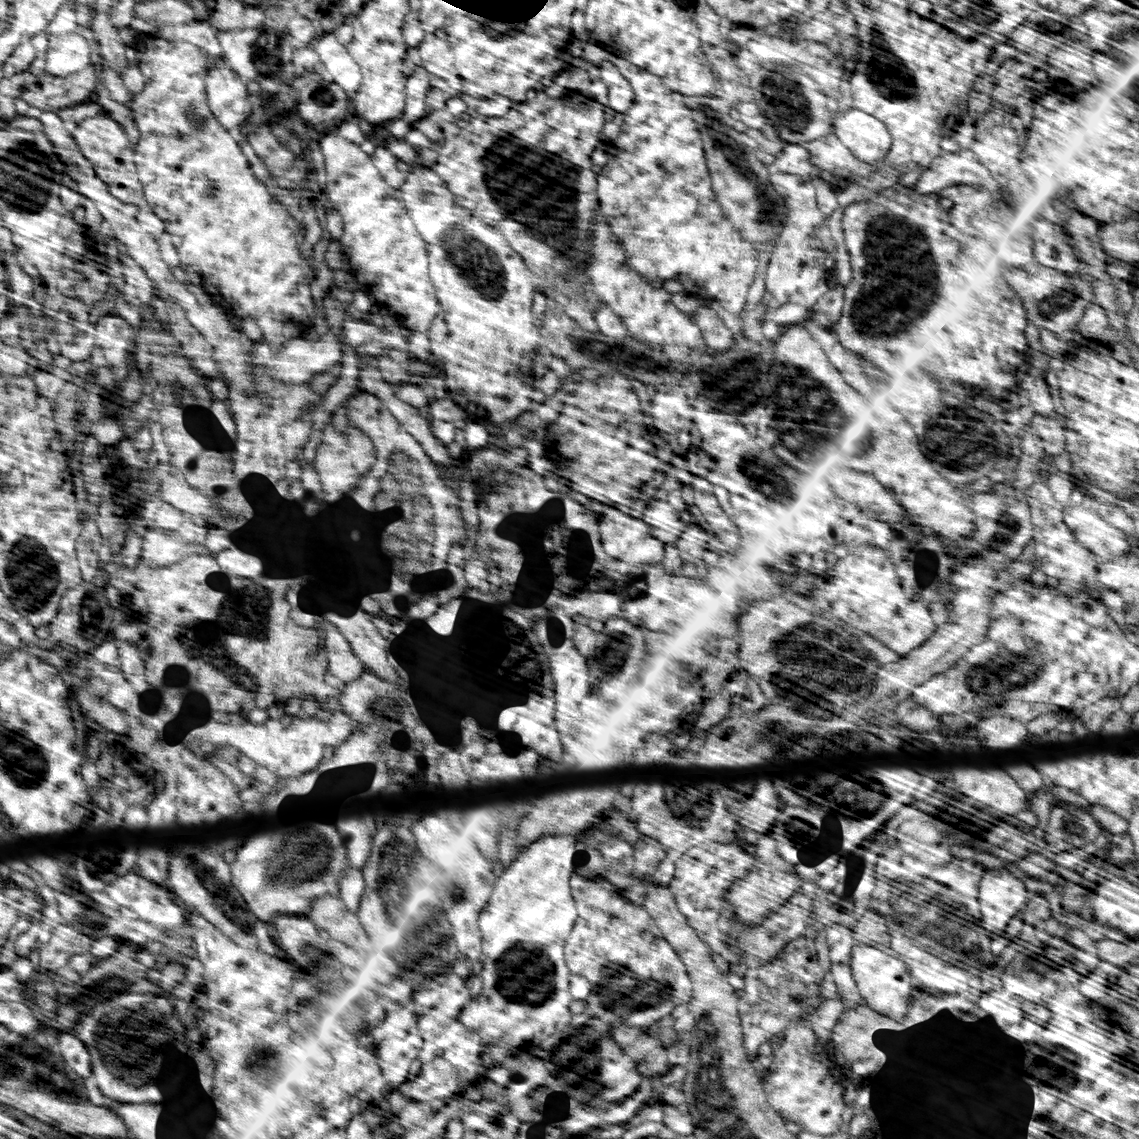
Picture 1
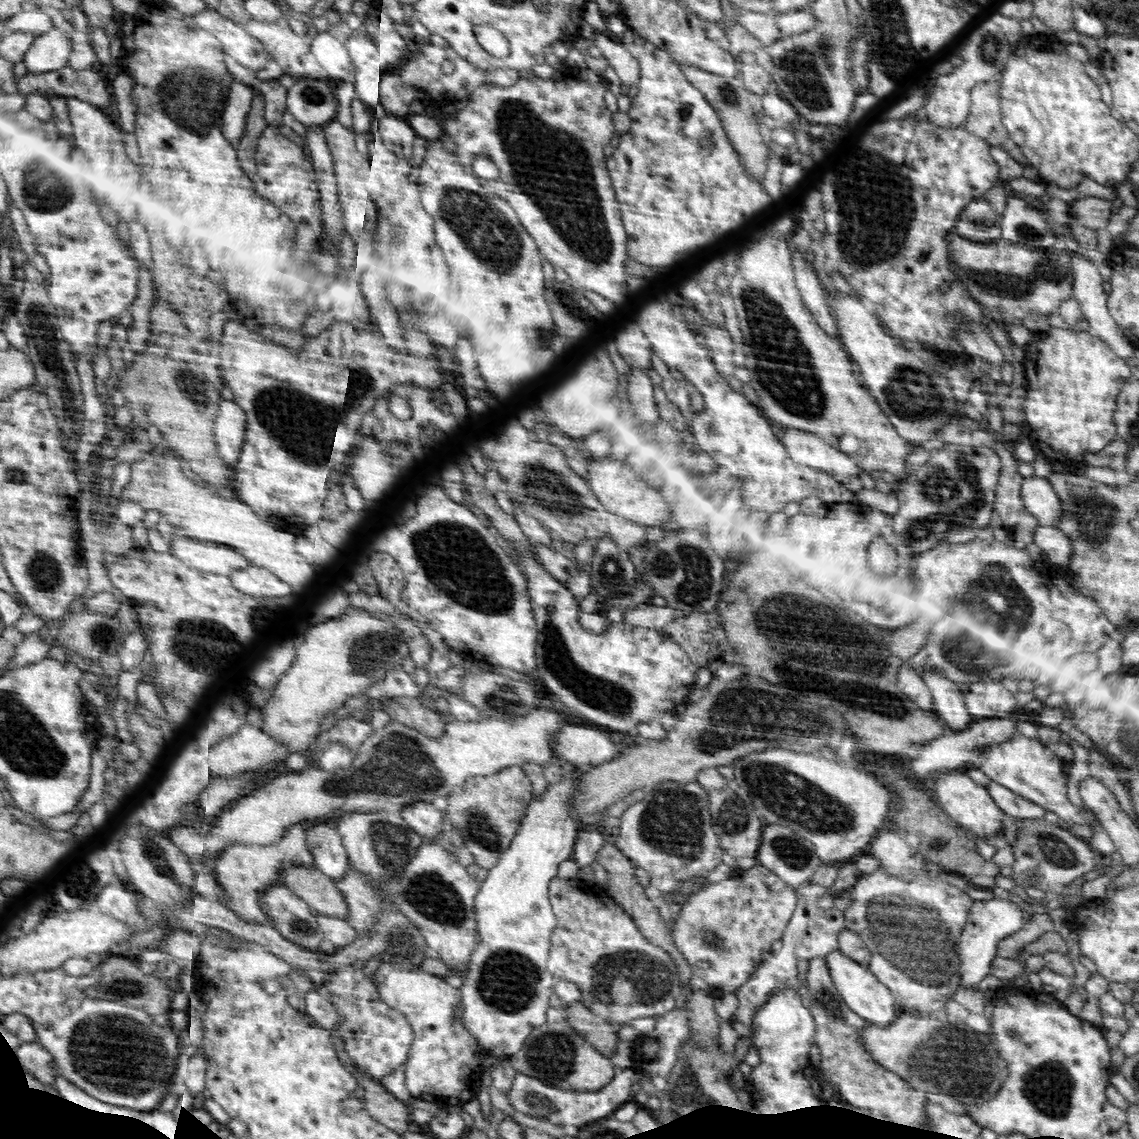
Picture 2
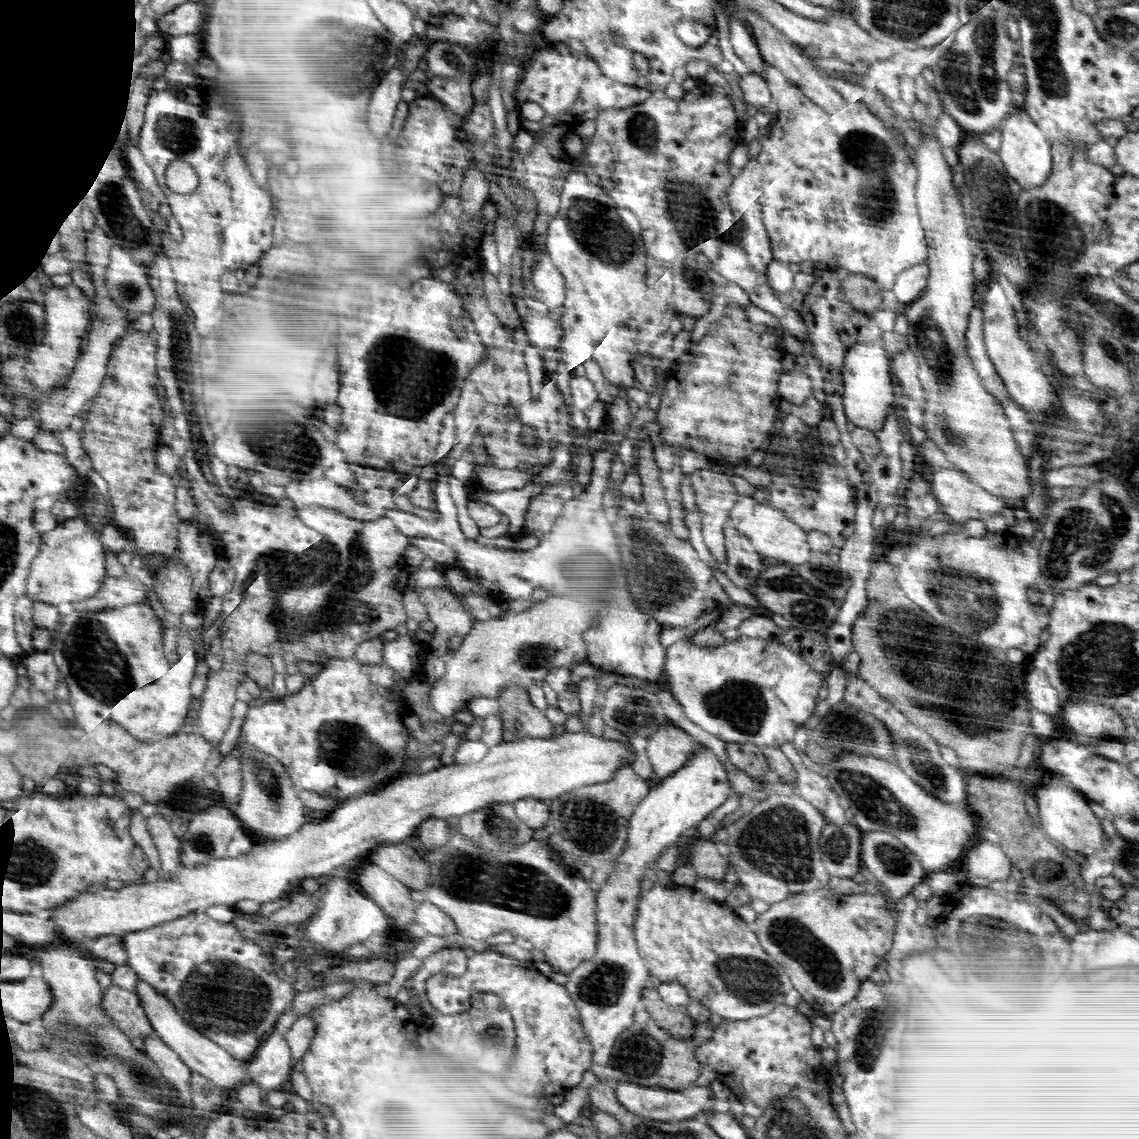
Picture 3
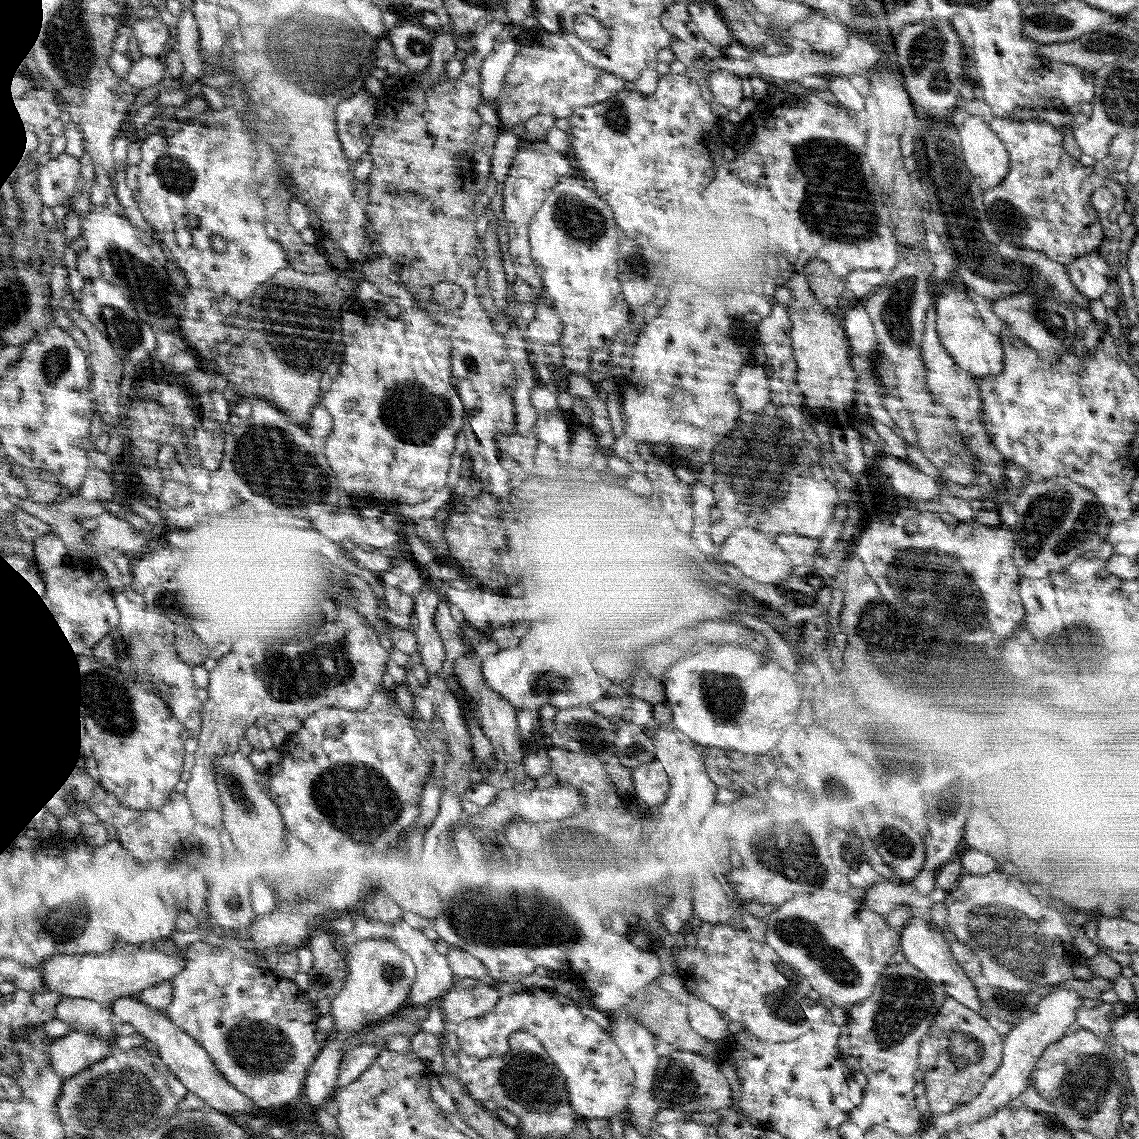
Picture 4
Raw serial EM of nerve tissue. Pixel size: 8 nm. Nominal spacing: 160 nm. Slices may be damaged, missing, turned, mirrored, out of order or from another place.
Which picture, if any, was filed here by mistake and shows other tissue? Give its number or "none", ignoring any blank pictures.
none

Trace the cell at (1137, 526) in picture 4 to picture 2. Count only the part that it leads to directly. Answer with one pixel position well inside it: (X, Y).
(1038, 497)

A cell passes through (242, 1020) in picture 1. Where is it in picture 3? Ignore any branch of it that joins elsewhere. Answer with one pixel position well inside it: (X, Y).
(364, 1061)

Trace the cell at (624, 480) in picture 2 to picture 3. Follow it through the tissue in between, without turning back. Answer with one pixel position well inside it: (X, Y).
(772, 536)

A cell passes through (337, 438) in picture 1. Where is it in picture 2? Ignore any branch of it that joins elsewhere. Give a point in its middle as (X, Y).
(380, 470)

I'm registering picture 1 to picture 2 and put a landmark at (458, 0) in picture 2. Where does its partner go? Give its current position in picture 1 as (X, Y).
(449, 35)

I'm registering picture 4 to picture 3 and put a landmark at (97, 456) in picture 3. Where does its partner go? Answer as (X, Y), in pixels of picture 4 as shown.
(103, 494)

